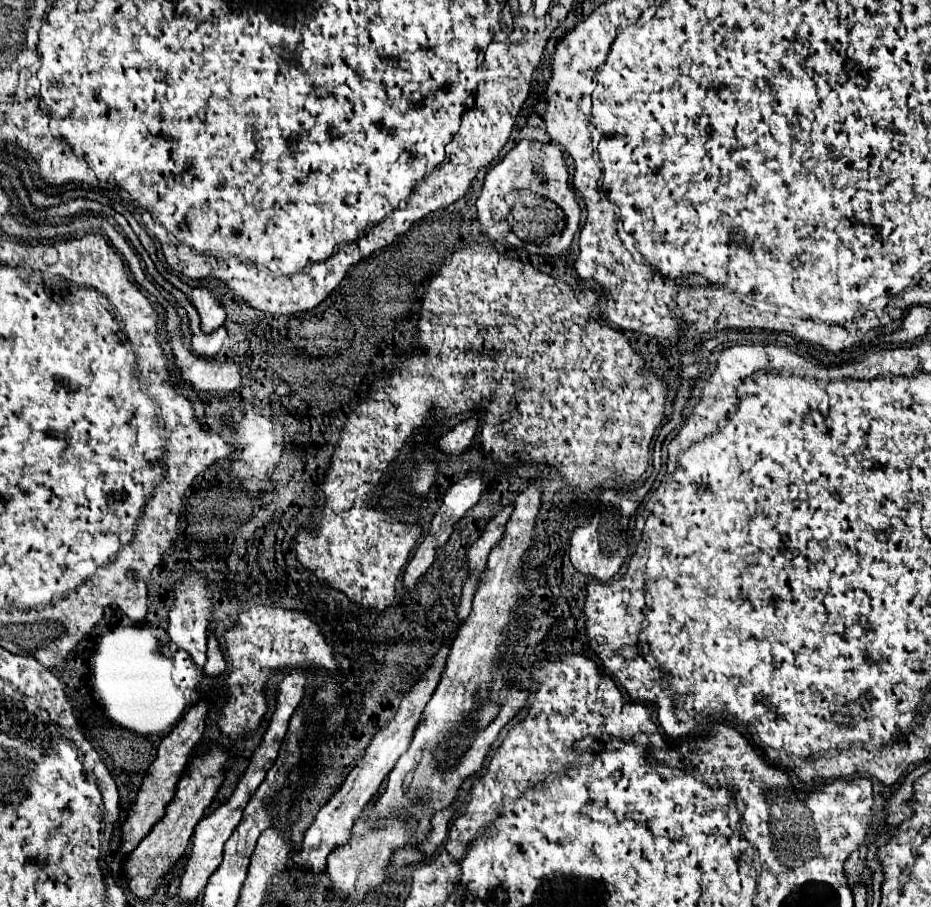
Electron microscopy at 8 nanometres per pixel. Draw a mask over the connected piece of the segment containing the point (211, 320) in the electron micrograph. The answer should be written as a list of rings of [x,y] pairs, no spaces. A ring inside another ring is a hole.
[[[189,285],[189,301],[197,309],[201,317],[201,331],[203,333],[213,333],[217,327],[223,325],[225,321],[225,309],[217,303],[213,293],[205,287],[191,287]]]

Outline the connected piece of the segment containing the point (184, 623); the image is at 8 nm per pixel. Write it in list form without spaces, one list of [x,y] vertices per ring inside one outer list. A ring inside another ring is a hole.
[[[189,575],[185,583],[177,583],[175,587],[175,603],[169,613],[169,637],[181,649],[185,649],[193,661],[203,667],[207,661],[207,625],[211,619],[211,599],[207,597],[207,585],[203,575]]]

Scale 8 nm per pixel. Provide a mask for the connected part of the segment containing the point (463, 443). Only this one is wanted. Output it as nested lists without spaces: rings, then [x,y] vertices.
[[[469,417],[439,439],[439,449],[447,455],[461,453],[471,445],[471,441],[475,437],[475,431],[477,431],[477,417]]]

